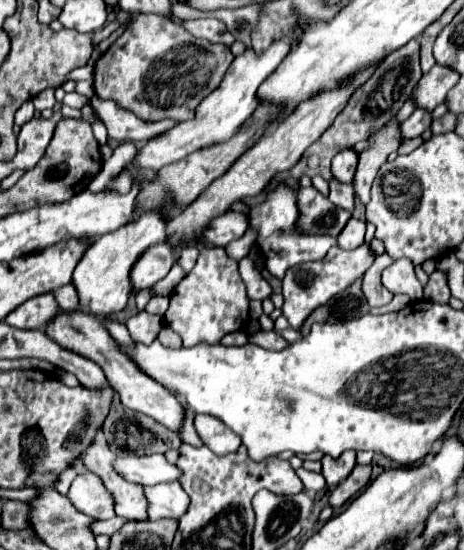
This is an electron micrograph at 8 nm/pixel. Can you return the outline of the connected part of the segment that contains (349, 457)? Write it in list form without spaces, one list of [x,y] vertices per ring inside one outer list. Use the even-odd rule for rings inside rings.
[[[344,451],[340,459],[332,459],[328,455],[322,457],[322,475],[326,479],[328,487],[336,487],[340,481],[344,481],[350,471],[356,465],[356,453],[354,451]]]

